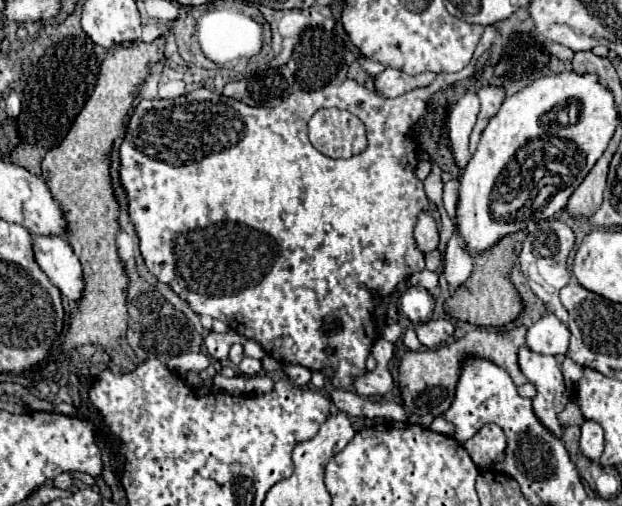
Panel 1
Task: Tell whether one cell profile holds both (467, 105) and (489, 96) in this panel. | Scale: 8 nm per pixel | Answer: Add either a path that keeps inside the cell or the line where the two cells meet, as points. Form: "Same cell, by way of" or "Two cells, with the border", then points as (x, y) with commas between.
Two cells, with the border (471, 154), (471, 151), (469, 150), (469, 138), (472, 134), (474, 125), (476, 124), (481, 109), (481, 103), (478, 94), (475, 90)

